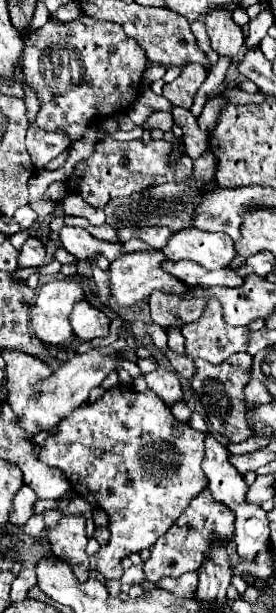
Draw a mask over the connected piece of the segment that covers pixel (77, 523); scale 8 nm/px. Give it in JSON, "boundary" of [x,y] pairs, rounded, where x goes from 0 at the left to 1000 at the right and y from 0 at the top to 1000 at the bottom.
{"boundary":[[[257,837],[228,840],[192,860],[170,863],[170,879],[199,905],[214,905],[236,918],[257,918],[264,938],[301,951],[322,941],[322,912],[308,905],[315,873],[308,873],[308,840]]]}

